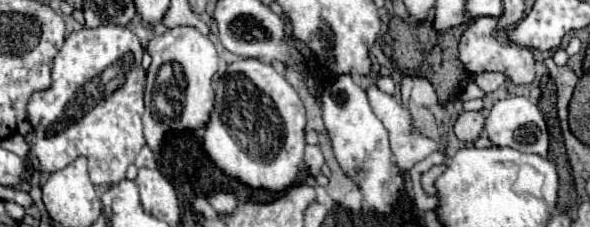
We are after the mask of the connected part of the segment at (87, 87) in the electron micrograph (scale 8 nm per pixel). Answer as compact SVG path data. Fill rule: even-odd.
M106 24L98 28L80 28L70 32L64 40L64 46L54 56L52 66L52 84L46 90L38 90L30 96L26 112L28 122L32 124L32 134L26 134L26 142L30 152L24 160L22 180L30 182L34 172L56 172L78 156L88 158L90 180L96 186L112 186L124 180L126 168L134 164L140 148L146 144L142 134L142 114L144 114L144 82L146 72L140 66L144 48L136 34L132 34L126 26Z

